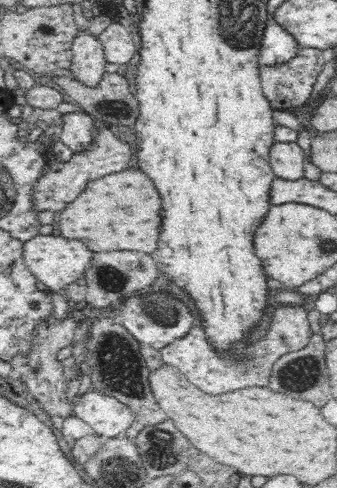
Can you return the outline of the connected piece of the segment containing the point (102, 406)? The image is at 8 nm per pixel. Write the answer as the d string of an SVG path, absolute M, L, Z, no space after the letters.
M91 388L73 403L73 410L104 440L123 436L131 426L137 425L135 412L127 405Z

